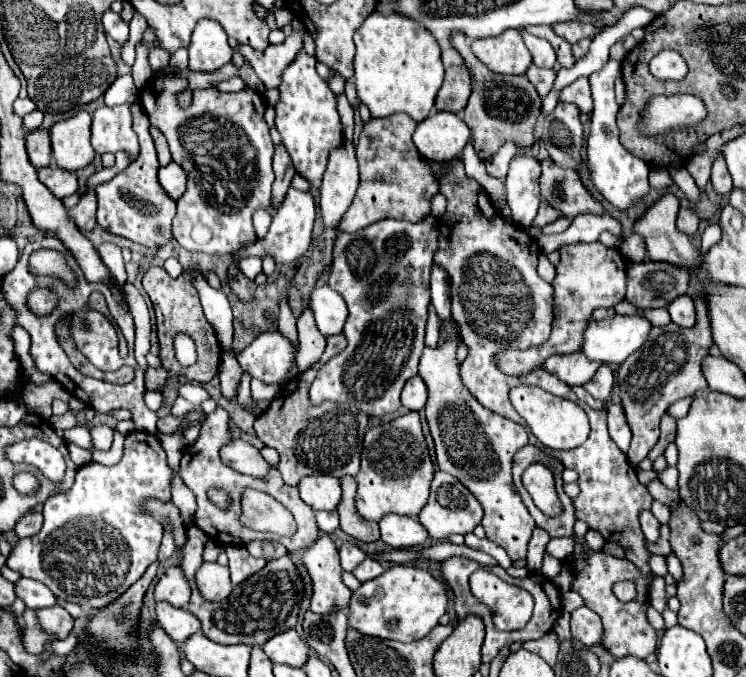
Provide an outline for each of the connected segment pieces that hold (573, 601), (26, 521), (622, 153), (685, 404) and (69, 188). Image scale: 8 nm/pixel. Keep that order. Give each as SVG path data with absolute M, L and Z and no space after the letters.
M572 588L572 590L568 590L566 594L562 594L562 610L564 612L572 612L572 610L576 610L576 608L580 608L584 602L582 602L582 596Z
M28 512L28 514L24 514L24 518L20 518L20 522L16 522L14 532L18 534L18 538L28 538L32 534L38 534L40 526L42 526L42 514Z
M608 60L602 70L590 74L590 86L592 86L592 98L594 98L594 112L592 112L592 126L588 136L588 170L592 176L594 186L600 190L600 194L610 200L616 208L628 208L638 198L642 198L650 186L648 186L648 166L644 160L634 158L626 148L618 142L618 128L616 128L616 112L618 104L615 100L615 80L622 75L620 62Z
M682 398L682 400L674 402L674 404L668 408L668 414L670 414L674 420L686 416L686 414L688 414L688 408L690 408L690 400L692 400L692 398Z
M56 166L40 168L38 170L38 178L60 200L66 198L66 196L70 196L70 194L74 194L78 190L76 174L74 172L68 172L68 170L60 170Z

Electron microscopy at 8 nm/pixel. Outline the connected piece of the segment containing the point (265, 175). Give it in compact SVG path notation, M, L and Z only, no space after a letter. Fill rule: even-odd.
M156 72L140 90L140 102L150 118L150 124L166 136L172 160L180 164L188 176L186 192L180 200L176 200L172 234L178 240L178 244L190 252L196 250L206 254L234 254L240 246L252 244L256 238L252 226L252 212L260 206L270 210L270 186L274 182L274 172L272 140L268 134L268 126L262 118L266 102L262 96L258 100L258 92L250 88L244 88L240 92L220 92L218 88L204 88L194 92L192 106L184 110L176 104L176 92L186 88L186 78L168 72Z

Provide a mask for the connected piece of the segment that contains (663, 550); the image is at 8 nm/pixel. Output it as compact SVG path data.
M667 524L660 525L660 538L658 539L658 542L654 544L646 542L648 551L651 554L663 555L663 556L672 554L672 549L669 543L670 529L668 527L669 526Z

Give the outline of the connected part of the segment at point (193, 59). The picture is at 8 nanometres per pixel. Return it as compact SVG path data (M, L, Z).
M200 20L194 28L190 52L190 70L194 72L212 72L222 68L232 60L232 48L224 28L214 20Z

